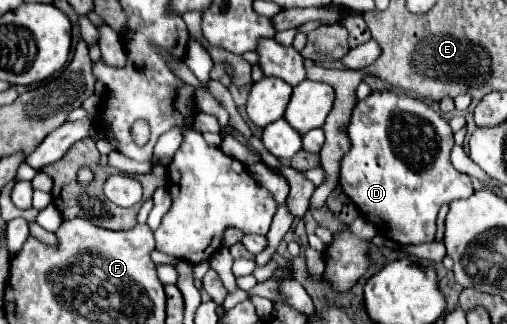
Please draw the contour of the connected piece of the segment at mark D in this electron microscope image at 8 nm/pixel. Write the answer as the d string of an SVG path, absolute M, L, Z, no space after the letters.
M373 90L365 100L359 100L349 124L351 148L341 160L341 188L359 208L361 216L371 220L377 232L399 244L425 244L435 240L437 214L443 204L473 194L473 184L467 174L453 168L449 154L453 148L453 130L447 118L423 100L401 92Z

